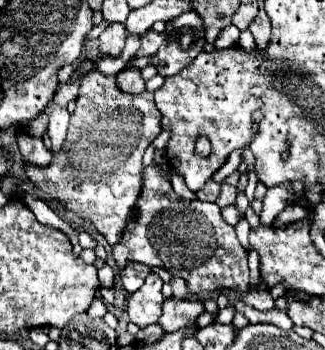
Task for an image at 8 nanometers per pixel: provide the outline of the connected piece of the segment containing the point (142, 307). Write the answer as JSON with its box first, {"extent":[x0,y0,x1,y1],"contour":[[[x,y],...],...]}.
{"extent":[126,273,164,327],"contour":[[[150,273],[146,277],[146,283],[128,297],[126,311],[130,315],[130,321],[136,323],[138,327],[146,327],[160,319],[164,301],[162,283],[164,281],[156,273]]]}

